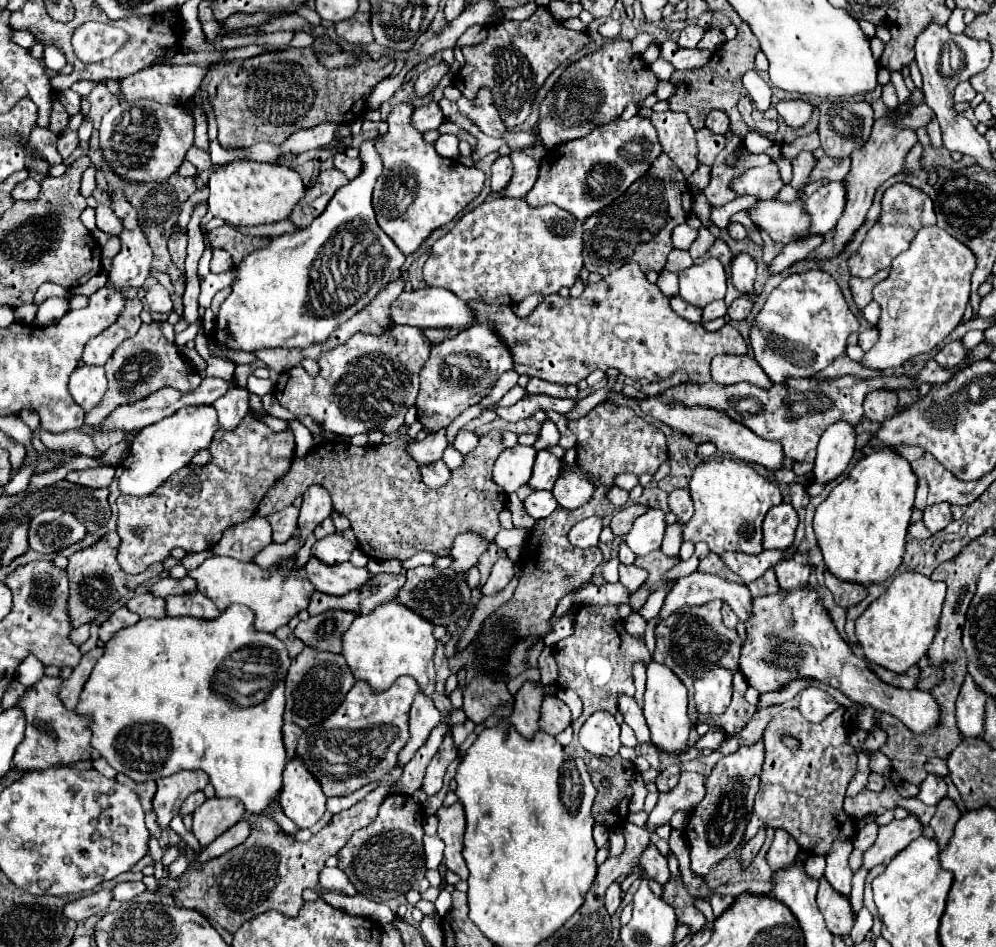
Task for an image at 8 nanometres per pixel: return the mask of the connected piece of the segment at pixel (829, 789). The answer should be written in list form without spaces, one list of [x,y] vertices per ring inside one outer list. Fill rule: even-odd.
[[[844,707],[830,713],[822,723],[810,725],[798,709],[782,709],[772,717],[764,731],[766,761],[762,769],[760,793],[752,809],[752,821],[742,845],[760,829],[786,829],[802,851],[808,855],[826,857],[834,839],[852,841],[856,837],[856,821],[842,809],[842,797],[852,777],[856,775],[856,749],[848,743],[850,731],[844,721]],[[784,737],[798,741],[796,749],[784,743]]]

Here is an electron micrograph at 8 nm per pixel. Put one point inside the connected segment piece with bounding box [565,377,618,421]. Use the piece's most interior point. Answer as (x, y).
(584, 406)

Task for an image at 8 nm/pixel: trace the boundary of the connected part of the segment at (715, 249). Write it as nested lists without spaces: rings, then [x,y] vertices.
[[[716,239],[716,243],[710,247],[710,251],[708,251],[704,257],[696,259],[695,263],[700,264],[702,261],[710,259],[710,257],[716,257],[716,259],[718,259],[722,265],[730,265],[732,251],[730,251],[730,247],[728,247],[728,243],[726,243],[724,239]]]

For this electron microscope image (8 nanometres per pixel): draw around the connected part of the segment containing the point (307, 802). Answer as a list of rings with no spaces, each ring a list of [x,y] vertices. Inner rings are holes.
[[[300,755],[286,763],[280,803],[284,815],[302,829],[318,823],[326,811],[326,795],[322,791],[322,785],[316,777],[312,777],[304,763],[304,757]]]

